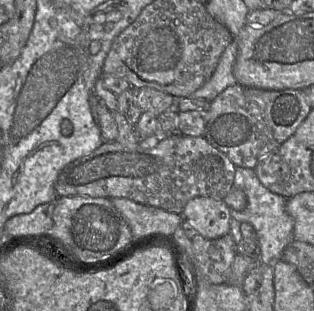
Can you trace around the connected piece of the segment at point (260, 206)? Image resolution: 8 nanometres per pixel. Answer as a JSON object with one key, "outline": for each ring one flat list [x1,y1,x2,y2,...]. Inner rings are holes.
{"outline":[[236,167,233,187,243,190,247,196,247,206,242,211,231,209,230,234,236,244,243,241,240,223,251,224,257,234,260,263,273,265,282,259,283,251,294,240,294,220,286,210,287,198,271,192,259,180,255,169]]}

